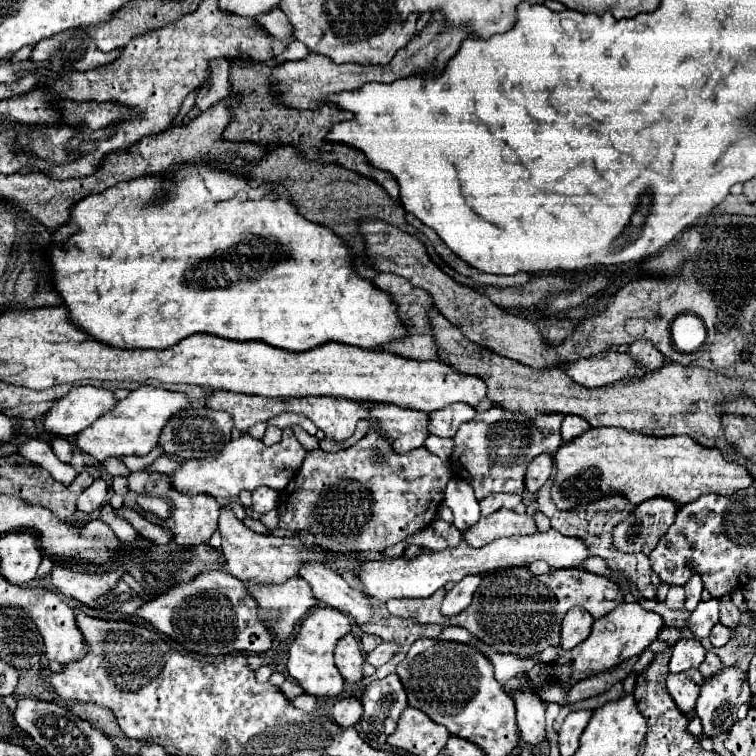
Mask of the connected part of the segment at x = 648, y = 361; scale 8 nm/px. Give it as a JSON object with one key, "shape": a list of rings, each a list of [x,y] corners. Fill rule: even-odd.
{"shape":[[[634,341],[628,349],[628,353],[646,369],[654,371],[658,367],[662,367],[662,353],[658,353],[658,349],[650,343],[650,341]]]}

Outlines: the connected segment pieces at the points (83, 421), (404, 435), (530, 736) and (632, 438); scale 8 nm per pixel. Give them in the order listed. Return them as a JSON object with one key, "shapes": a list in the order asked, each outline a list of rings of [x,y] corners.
{"shapes":[[[[72,387],[64,397],[56,399],[42,419],[42,427],[50,435],[72,437],[86,429],[98,415],[110,411],[116,399],[112,391],[100,387]]],[[[374,405],[370,409],[370,425],[378,427],[378,433],[388,439],[396,453],[408,453],[422,447],[428,437],[428,415],[398,405]]],[[[518,691],[512,695],[516,703],[516,721],[520,729],[520,737],[528,745],[540,745],[546,739],[546,723],[544,723],[544,701],[534,691]]],[[[590,427],[570,443],[562,443],[552,459],[556,475],[550,499],[562,511],[594,503],[610,493],[618,493],[636,505],[652,497],[668,497],[684,505],[706,493],[730,497],[754,483],[744,465],[726,461],[720,449],[704,447],[688,435],[652,437],[618,427]]]]}

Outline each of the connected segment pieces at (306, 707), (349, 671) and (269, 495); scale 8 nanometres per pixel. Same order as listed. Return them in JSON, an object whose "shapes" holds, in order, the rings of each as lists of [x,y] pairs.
{"shapes":[[[[302,693],[302,695],[294,697],[294,699],[292,699],[292,703],[294,703],[298,709],[302,709],[302,711],[316,711],[316,707],[318,707],[316,697],[306,695],[306,693]]],[[[350,633],[338,641],[336,651],[334,651],[334,659],[336,659],[336,667],[340,669],[342,677],[348,683],[362,681],[362,665],[366,661],[366,657],[362,653],[360,643]]],[[[258,487],[252,493],[252,509],[256,513],[266,513],[266,511],[276,507],[276,499],[278,499],[278,493],[274,489],[270,489],[270,487]]]]}

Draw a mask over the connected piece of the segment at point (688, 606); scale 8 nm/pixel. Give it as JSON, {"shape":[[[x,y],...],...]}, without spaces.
{"shape":[[[692,575],[692,579],[688,581],[688,585],[684,587],[686,591],[686,603],[684,603],[684,609],[686,611],[694,611],[698,601],[700,601],[700,593],[702,593],[702,583],[700,583],[700,577],[698,575]]]}

